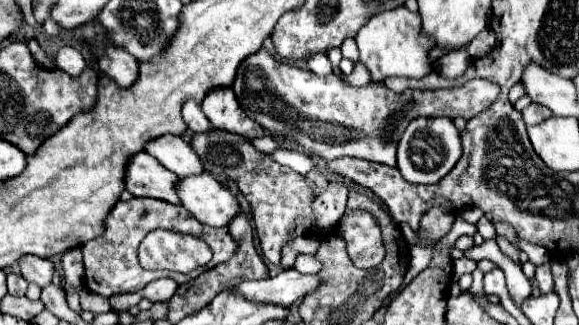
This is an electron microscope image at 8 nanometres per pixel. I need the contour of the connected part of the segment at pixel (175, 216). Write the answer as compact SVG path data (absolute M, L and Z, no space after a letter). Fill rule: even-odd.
M133 197L131 201L117 201L117 205L111 207L111 215L107 217L105 223L105 231L97 237L91 239L89 243L85 243L83 247L83 265L85 265L85 287L93 293L99 293L103 297L111 297L115 293L135 293L141 291L147 283L161 279L161 277L173 277L179 285L195 279L197 275L201 275L203 271L225 263L227 257L235 255L235 239L231 237L227 227L221 227L219 231L213 231L209 225L203 225L201 221L197 221L195 217L191 217L181 205L171 205L159 199L137 199ZM157 229L169 229L169 231L189 231L193 237L203 237L207 241L207 245L213 249L213 259L205 265L205 269L195 269L191 273L171 273L171 271L145 271L141 269L141 265L137 263L137 247L141 243L141 239Z

